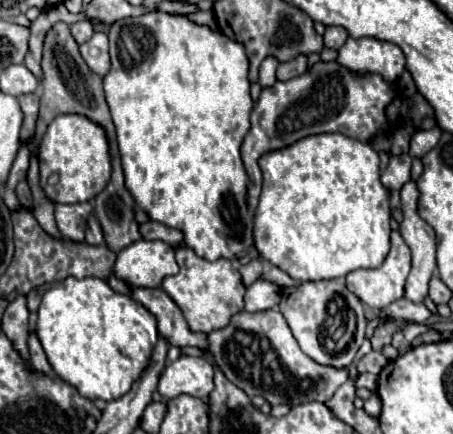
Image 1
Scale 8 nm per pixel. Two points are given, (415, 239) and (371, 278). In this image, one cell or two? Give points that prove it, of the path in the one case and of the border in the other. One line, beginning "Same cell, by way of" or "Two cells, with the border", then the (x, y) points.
Two cells, with the border (399, 230), (411, 251), (411, 269), (406, 279), (404, 296)

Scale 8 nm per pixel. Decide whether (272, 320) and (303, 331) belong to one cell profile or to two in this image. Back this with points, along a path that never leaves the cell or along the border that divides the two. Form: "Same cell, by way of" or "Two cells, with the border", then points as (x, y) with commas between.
Two cells, with the border (278, 307), (286, 323), (288, 323), (288, 327), (292, 330), (300, 349), (312, 361), (330, 367), (348, 368)

